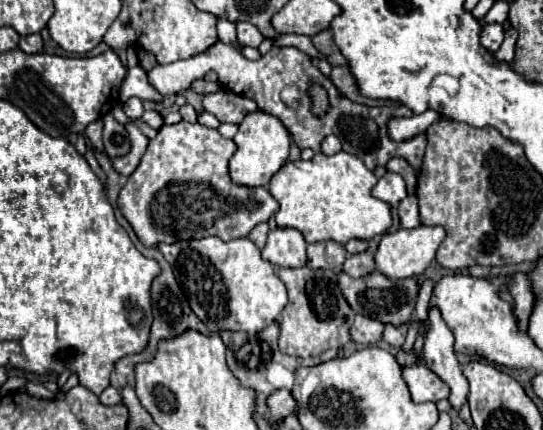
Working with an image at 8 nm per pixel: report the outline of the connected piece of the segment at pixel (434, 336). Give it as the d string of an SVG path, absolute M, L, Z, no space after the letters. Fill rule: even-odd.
M437 307L429 309L427 321L429 321L429 329L427 329L425 347L423 347L425 365L451 387L449 401L453 409L461 409L461 405L467 401L469 383L463 377L461 365L453 351L453 333L441 319L441 313Z

